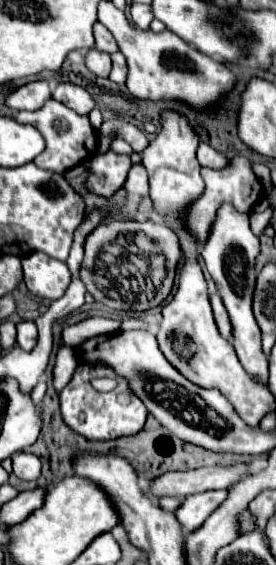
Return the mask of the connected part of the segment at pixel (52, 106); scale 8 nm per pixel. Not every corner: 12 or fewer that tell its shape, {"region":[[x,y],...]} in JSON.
{"region":[[50,98],[18,112],[46,140],[38,168],[66,172],[92,160],[90,118]]}

